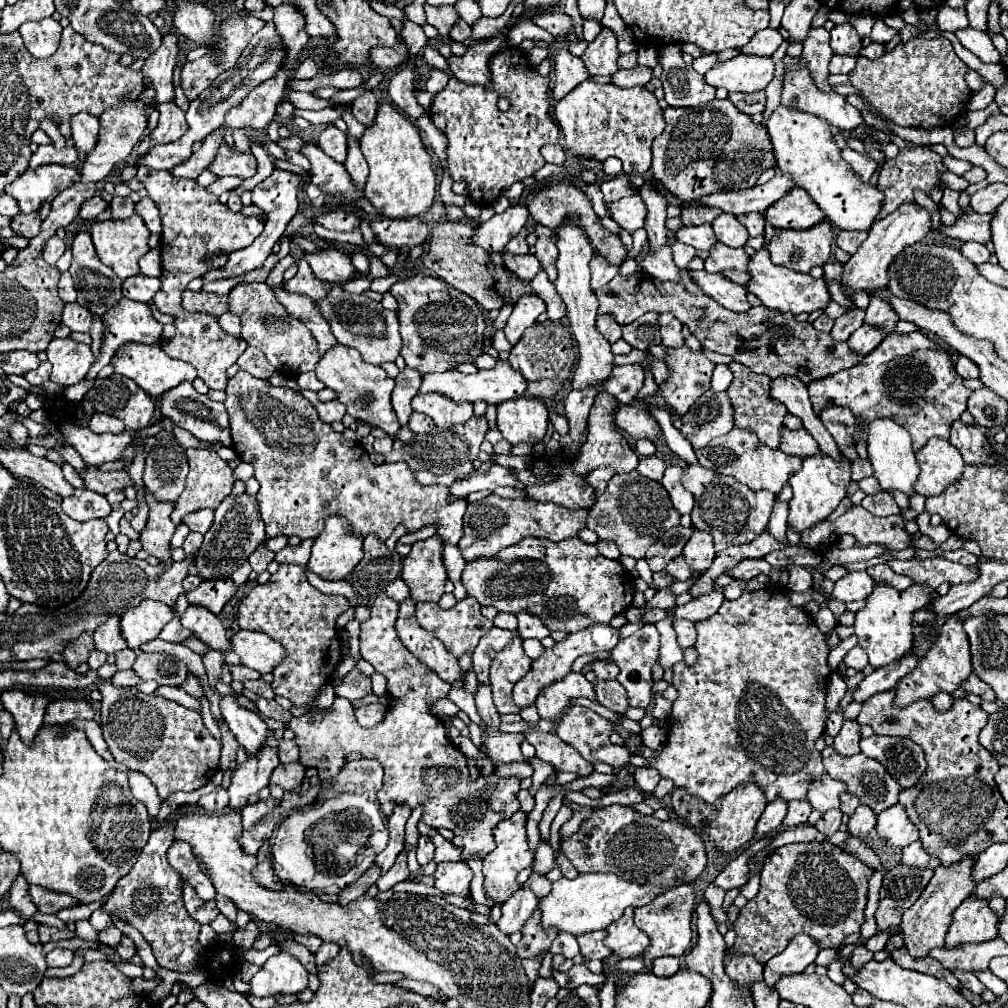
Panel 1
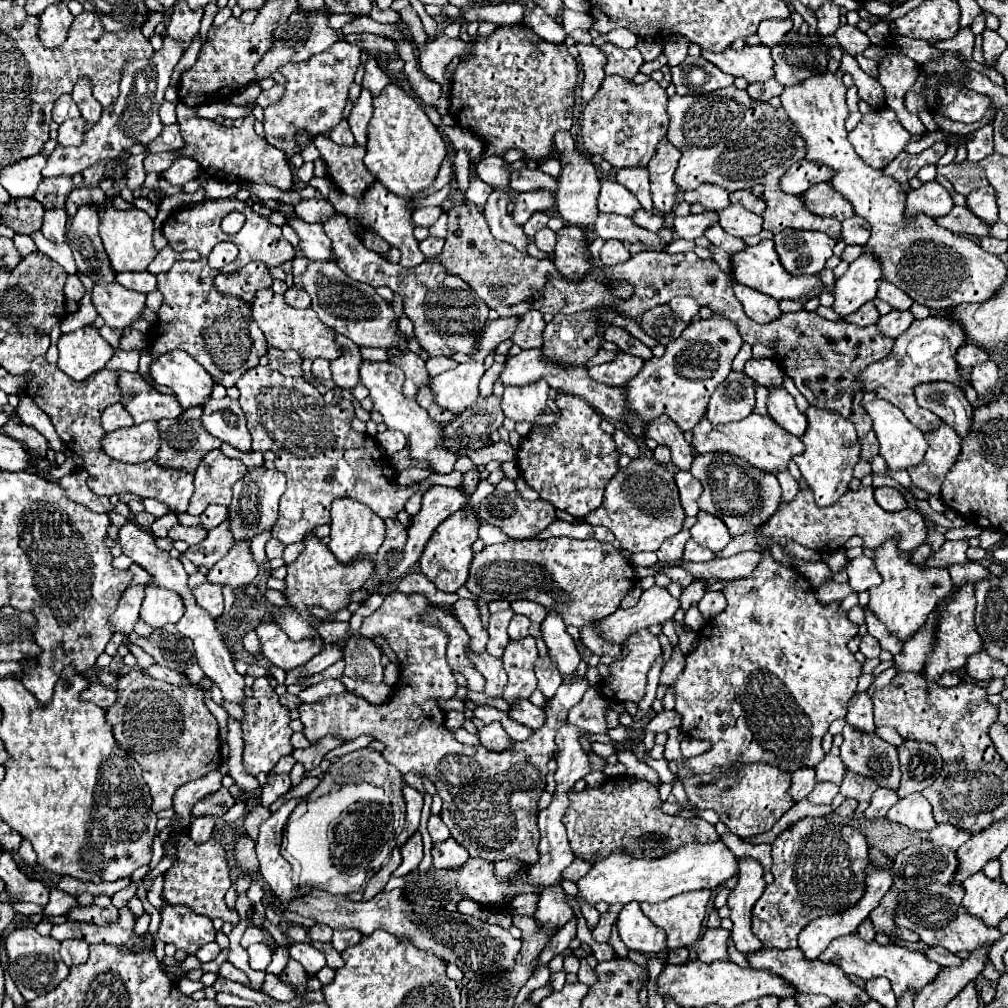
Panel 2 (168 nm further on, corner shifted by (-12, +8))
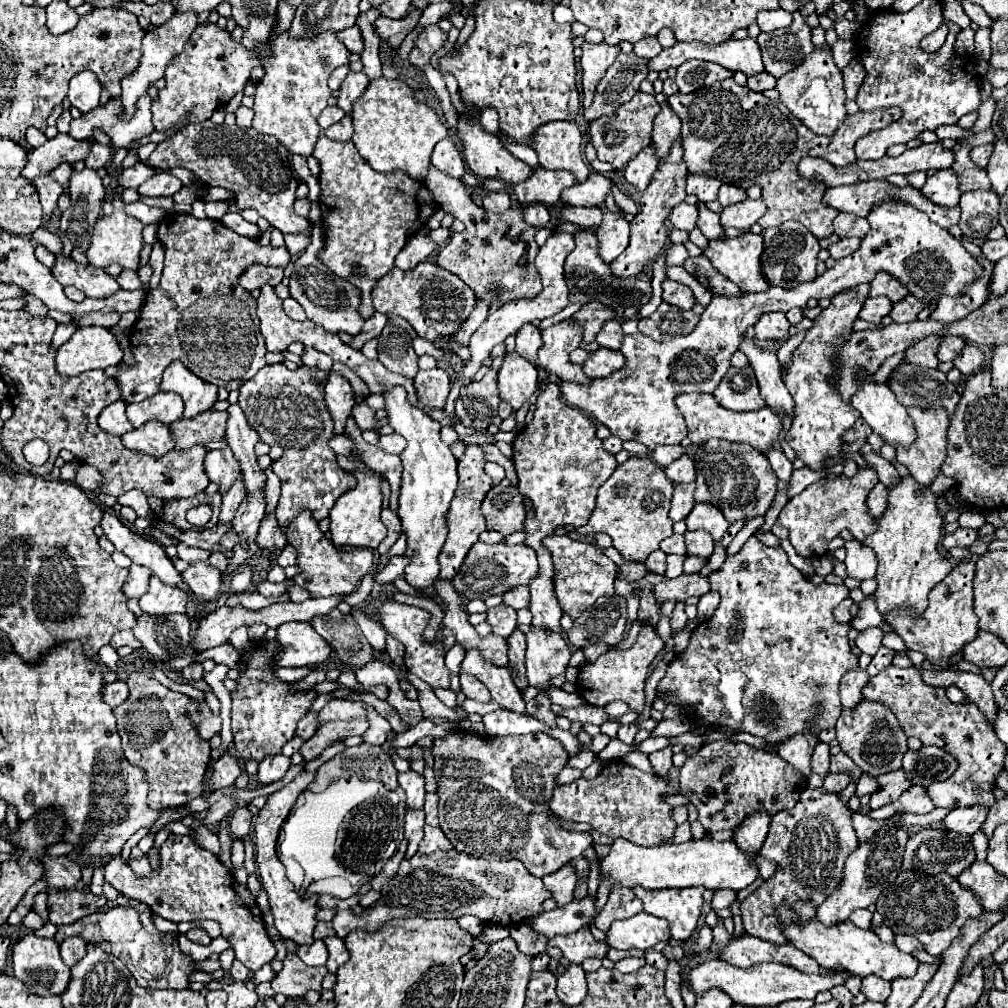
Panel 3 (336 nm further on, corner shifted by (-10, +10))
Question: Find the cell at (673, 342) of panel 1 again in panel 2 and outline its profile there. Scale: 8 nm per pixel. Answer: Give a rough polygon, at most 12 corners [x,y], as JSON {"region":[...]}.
{"region":[[676,296],[668,304],[686,324],[700,310],[690,296]]}

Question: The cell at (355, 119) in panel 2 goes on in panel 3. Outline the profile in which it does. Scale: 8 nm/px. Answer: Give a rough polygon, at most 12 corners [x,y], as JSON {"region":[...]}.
{"region":[[350,72],[342,82],[338,106],[352,114],[352,104],[368,88],[364,72]]}

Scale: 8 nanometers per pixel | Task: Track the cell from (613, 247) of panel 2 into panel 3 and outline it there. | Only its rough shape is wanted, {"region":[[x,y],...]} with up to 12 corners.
{"region":[[602,206],[596,230],[602,260],[612,262],[628,244],[630,224]]}

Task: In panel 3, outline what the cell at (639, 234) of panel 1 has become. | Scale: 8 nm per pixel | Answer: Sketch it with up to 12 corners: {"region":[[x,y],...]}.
{"region":[[650,146],[630,160],[624,180],[644,192],[658,168]]}

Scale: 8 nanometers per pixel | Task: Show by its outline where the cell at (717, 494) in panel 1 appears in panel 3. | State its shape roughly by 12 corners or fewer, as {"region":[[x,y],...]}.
{"region":[[748,444],[698,448],[696,502],[732,524],[764,516],[778,492]]}

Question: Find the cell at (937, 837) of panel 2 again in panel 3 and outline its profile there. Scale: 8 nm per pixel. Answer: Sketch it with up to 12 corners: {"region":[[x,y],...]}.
{"region":[[954,808],[942,820],[950,832],[972,836],[988,808]]}

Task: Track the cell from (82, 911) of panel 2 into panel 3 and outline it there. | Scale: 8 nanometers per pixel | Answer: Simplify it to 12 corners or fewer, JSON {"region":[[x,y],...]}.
{"region":[[80,890],[48,892],[50,922],[72,924],[106,906]]}

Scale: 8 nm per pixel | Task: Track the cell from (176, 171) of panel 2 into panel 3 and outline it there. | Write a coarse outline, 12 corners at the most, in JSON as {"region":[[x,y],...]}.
{"region":[[166,172],[154,174],[138,192],[142,196],[172,196],[182,182]]}

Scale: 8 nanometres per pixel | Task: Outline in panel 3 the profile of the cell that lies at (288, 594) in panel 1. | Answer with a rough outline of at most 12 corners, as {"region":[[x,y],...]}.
{"region":[[310,512],[288,528],[310,598],[350,594],[374,570],[368,548],[340,550]]}

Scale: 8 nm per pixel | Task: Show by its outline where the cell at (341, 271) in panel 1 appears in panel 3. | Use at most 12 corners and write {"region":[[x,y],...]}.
{"region":[[186,124],[146,164],[180,166],[234,190],[284,234],[292,208],[286,148],[254,128]]}

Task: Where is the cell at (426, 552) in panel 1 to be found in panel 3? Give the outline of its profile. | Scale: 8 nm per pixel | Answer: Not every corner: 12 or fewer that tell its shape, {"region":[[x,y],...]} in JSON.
{"region":[[468,446],[446,512],[438,578],[452,580],[486,530],[480,504],[492,488],[484,452]]}

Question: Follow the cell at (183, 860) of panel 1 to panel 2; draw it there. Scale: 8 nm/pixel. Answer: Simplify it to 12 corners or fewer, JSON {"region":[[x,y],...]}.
{"region":[[200,816],[190,824],[190,838],[206,842],[216,818]]}

